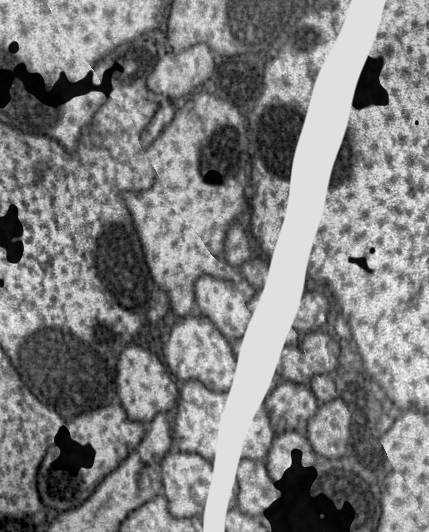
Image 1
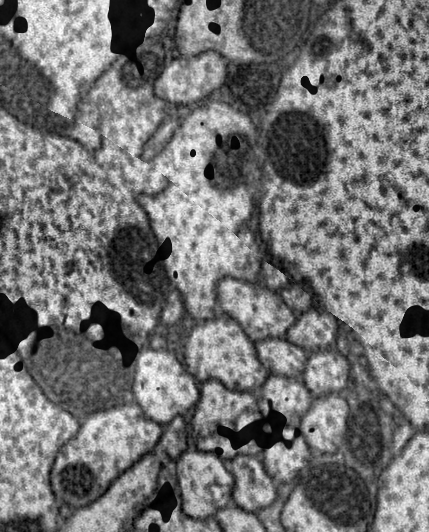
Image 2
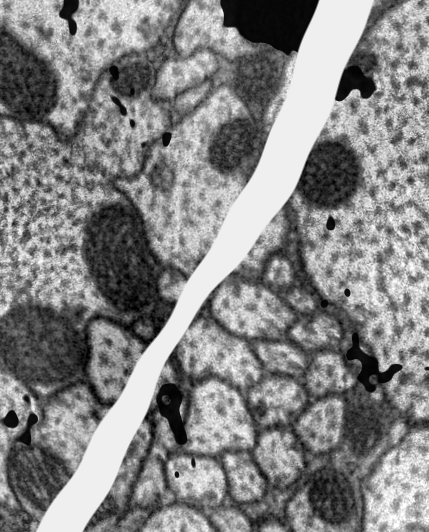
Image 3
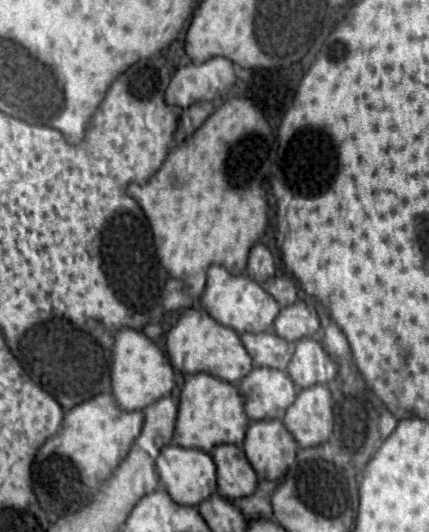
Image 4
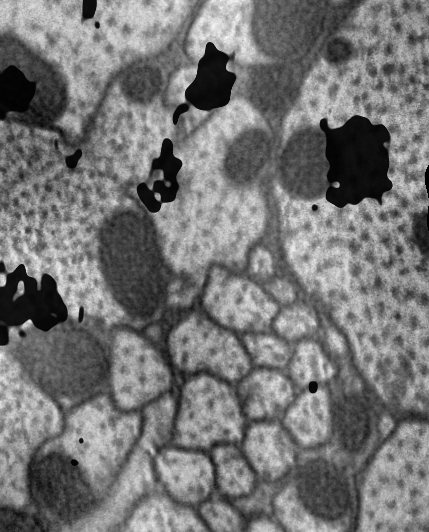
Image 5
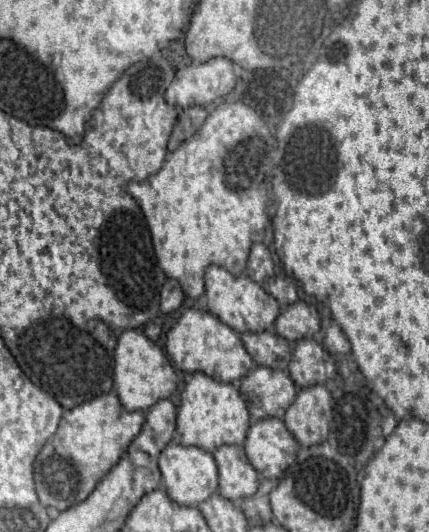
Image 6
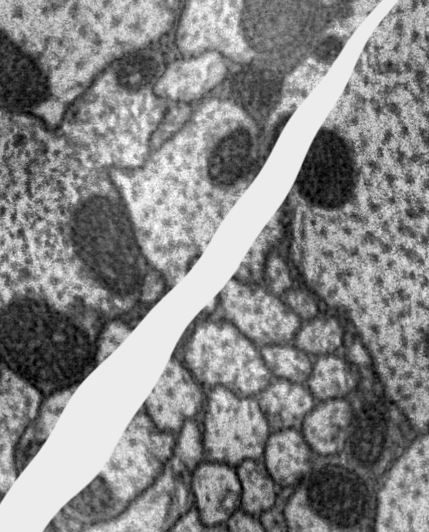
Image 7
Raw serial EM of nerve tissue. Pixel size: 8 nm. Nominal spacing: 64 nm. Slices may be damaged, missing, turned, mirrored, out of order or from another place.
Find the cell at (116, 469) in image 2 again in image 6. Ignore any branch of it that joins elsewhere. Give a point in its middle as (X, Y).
(90, 439)

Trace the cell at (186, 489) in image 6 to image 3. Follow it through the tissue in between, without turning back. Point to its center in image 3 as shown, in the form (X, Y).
(200, 481)

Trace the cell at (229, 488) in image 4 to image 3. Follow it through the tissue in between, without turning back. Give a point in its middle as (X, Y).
(247, 485)

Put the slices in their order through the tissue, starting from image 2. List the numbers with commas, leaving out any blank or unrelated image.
2, 1, 7, 6, 4, 5, 3

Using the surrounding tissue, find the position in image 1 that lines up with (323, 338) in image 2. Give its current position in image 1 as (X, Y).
(316, 319)

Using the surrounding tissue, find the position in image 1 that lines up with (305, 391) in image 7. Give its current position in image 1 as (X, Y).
(308, 393)

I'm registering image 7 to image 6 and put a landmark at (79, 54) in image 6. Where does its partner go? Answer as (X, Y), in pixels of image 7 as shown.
(64, 44)

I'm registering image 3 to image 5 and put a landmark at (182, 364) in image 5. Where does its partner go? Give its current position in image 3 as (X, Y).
(190, 368)

